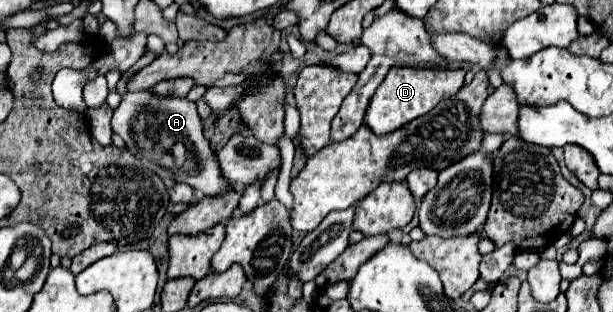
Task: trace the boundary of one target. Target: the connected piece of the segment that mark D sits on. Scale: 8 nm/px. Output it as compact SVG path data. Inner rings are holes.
M394 67L388 71L382 85L376 89L374 97L370 99L370 105L364 115L366 127L372 129L376 135L392 133L394 129L404 127L412 119L426 115L432 111L440 101L456 95L464 83L466 71L462 69L412 69L412 67Z

